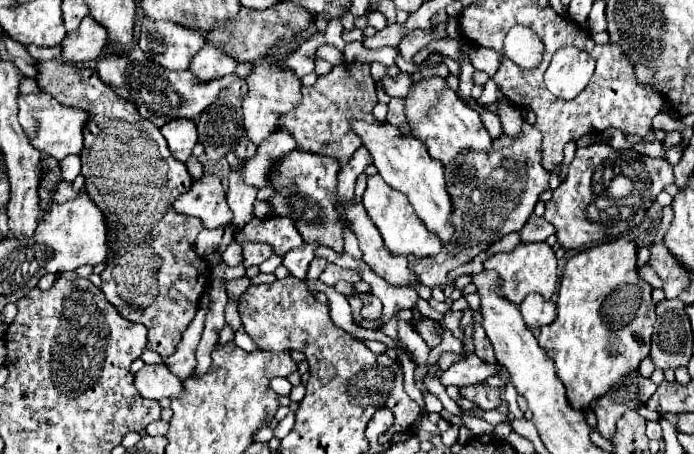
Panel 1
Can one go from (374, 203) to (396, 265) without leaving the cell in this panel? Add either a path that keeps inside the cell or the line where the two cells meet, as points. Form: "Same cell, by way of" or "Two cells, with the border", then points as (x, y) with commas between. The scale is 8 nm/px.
Two cells, with the border (361, 200), (368, 218), (372, 220), (374, 226), (380, 231), (389, 253), (407, 257)

